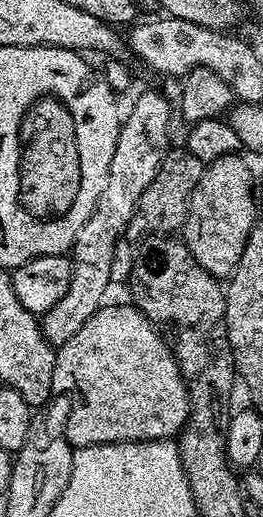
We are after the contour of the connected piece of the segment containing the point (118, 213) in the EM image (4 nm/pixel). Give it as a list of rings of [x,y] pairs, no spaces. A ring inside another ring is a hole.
[[[156,92],[142,93],[133,102],[132,109],[129,112],[127,109],[120,126],[114,158],[110,158],[106,186],[102,186],[102,194],[98,194],[98,202],[90,218],[86,218],[86,226],[78,230],[78,238],[70,249],[70,286],[66,286],[66,294],[62,294],[62,298],[58,298],[58,302],[54,302],[54,306],[39,317],[42,334],[53,346],[65,344],[74,338],[74,334],[82,330],[86,318],[101,308],[102,294],[106,285],[112,282],[110,262],[113,261],[115,244],[125,235],[139,196],[154,181],[163,156],[170,149],[168,131],[172,128],[172,112],[174,116],[173,105],[171,108],[167,98]]]

